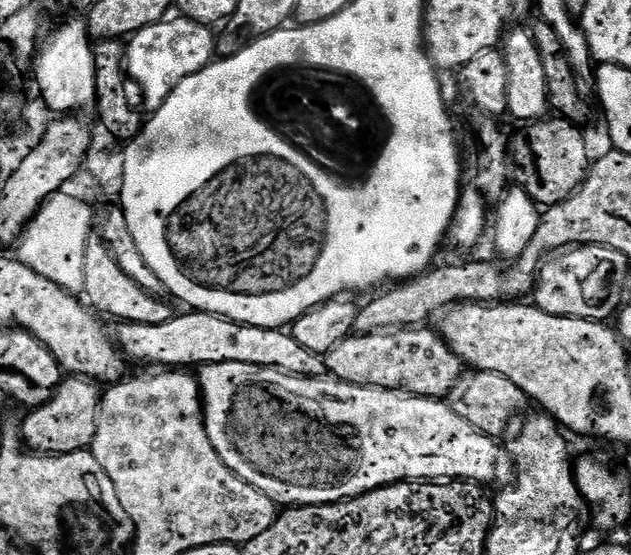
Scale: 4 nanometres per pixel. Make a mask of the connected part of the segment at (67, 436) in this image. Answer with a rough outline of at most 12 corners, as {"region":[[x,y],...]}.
{"region":[[63,378],[53,399],[20,423],[43,455],[94,446],[99,384]]}

